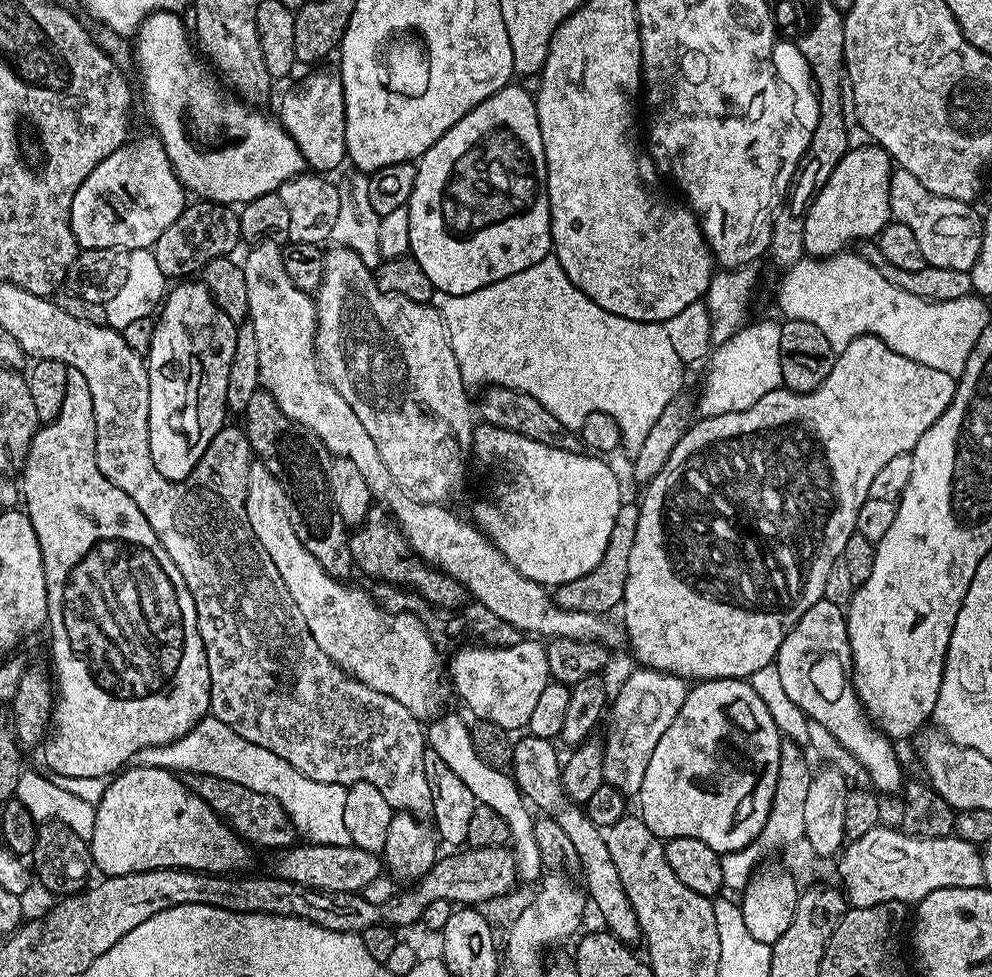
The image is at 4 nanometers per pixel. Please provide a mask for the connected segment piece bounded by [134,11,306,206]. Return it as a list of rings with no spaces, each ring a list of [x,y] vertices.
[[[152,12],[141,21],[134,33],[136,68],[140,71],[140,84],[144,87],[144,104],[156,127],[155,135],[166,150],[177,178],[191,195],[192,192],[196,195],[193,197],[225,206],[243,206],[262,194],[279,192],[287,180],[305,171],[302,151],[275,115],[259,112],[259,107],[237,98],[222,87],[221,81],[198,55],[189,29],[188,32],[184,29],[180,19],[174,12]]]

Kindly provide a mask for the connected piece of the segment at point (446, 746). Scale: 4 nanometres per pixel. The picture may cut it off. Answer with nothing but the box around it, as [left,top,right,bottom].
[426,712,544,883]

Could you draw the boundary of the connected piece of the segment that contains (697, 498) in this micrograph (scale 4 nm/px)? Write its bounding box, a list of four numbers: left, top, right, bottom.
[622,336,957,682]

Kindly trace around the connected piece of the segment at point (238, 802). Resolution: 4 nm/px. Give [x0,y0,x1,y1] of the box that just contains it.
[186,774,298,850]

